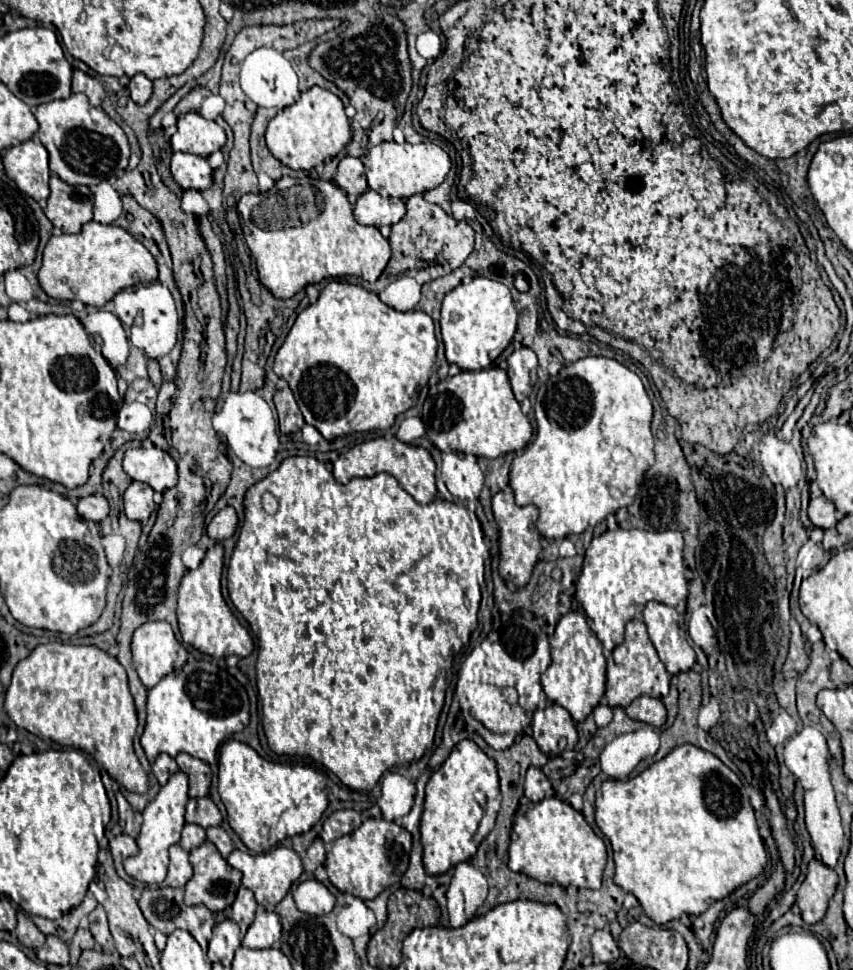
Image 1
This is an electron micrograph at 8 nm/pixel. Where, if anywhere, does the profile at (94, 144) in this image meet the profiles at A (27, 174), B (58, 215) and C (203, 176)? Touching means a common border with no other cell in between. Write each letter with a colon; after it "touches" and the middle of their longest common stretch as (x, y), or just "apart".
A: touches (46, 151)
B: touches (68, 183)
C: apart

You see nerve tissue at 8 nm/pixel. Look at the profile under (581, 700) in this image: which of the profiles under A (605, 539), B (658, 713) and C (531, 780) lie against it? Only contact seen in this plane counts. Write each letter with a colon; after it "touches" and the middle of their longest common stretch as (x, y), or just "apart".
A: touches (594, 633)
B: apart
C: apart

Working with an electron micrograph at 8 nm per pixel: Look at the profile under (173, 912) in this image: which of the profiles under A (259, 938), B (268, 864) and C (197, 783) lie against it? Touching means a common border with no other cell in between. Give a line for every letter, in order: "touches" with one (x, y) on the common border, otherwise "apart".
A: apart
B: apart
C: apart

